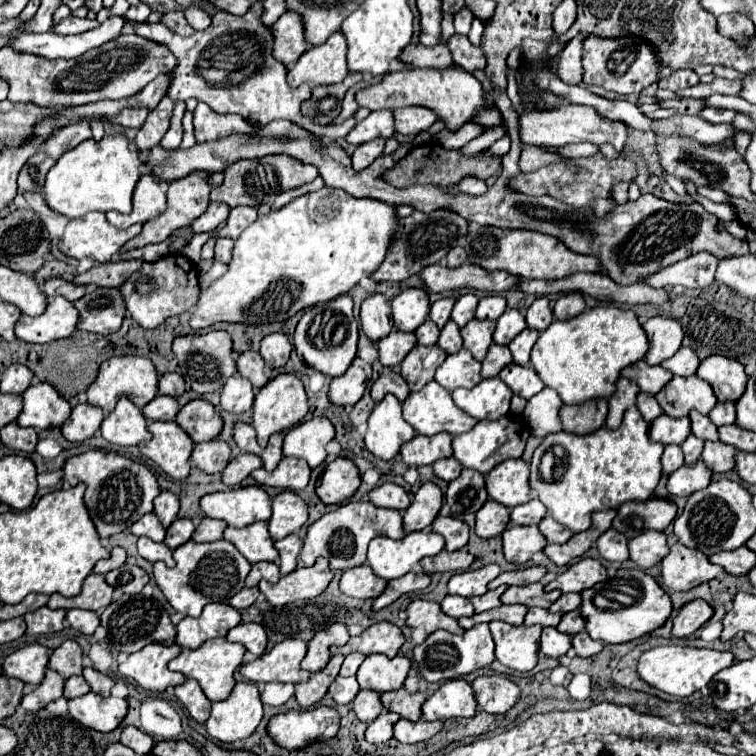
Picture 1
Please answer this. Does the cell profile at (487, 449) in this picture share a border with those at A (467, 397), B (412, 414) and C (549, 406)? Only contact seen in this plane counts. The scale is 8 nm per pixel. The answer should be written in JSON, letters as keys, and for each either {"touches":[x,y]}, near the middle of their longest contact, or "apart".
{"A":{"touches":[493,419]},"B":{"touches":[467,430]},"C":{"touches":[526,423]}}

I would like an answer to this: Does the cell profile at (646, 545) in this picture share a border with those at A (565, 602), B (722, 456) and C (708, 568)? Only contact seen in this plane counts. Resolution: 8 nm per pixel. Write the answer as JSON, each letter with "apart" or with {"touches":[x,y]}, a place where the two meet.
{"A":"apart","B":"apart","C":{"touches":[665,556]}}

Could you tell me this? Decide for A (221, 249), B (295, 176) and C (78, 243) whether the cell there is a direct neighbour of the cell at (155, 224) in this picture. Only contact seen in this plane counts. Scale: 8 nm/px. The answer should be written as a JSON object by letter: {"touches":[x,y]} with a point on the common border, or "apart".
{"A":"apart","B":{"touches":[217,186]},"C":{"touches":[134,237]}}

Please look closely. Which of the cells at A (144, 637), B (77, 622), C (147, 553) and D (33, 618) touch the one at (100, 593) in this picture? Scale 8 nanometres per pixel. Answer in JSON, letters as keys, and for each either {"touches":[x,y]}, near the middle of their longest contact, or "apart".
{"A":{"touches":[107,604]},"B":{"touches":[83,608]},"C":"apart","D":{"touches":[56,608]}}

